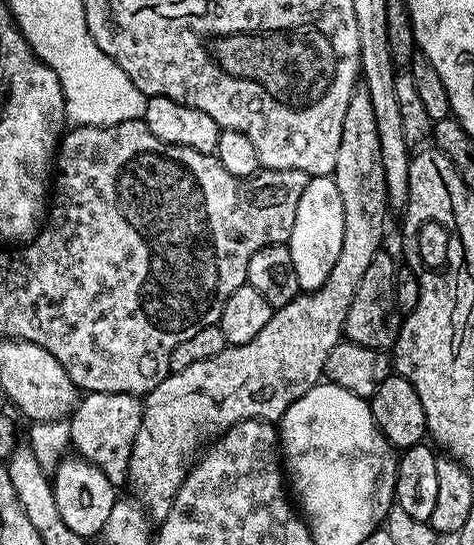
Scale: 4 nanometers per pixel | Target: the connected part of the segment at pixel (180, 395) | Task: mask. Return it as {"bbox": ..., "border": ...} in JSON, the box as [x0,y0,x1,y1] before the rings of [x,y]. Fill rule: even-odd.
{"bbox":[126,91,388,523],"border":[[[356,91],[348,103],[348,111],[344,111],[344,127],[340,131],[340,151],[336,151],[336,167],[332,176],[336,183],[336,191],[340,191],[340,203],[344,203],[344,243],[340,243],[340,255],[336,258],[332,271],[328,271],[328,279],[324,279],[322,286],[319,289],[299,292],[298,296],[292,299],[292,303],[284,303],[284,307],[275,309],[272,319],[268,319],[268,324],[262,328],[260,335],[256,335],[256,339],[252,339],[243,345],[227,345],[224,351],[220,351],[220,355],[212,355],[212,359],[204,359],[200,363],[192,363],[192,367],[184,367],[184,371],[170,372],[153,391],[145,394],[142,401],[140,431],[136,431],[136,439],[132,443],[132,455],[130,456],[126,476],[129,488],[134,488],[132,490],[133,496],[137,498],[142,508],[145,509],[146,515],[150,518],[151,522],[160,523],[168,515],[168,511],[172,511],[172,503],[184,483],[192,462],[199,456],[200,450],[203,448],[202,440],[205,437],[211,436],[210,438],[213,438],[215,435],[221,435],[241,421],[281,422],[284,411],[288,411],[288,407],[292,407],[292,403],[296,403],[296,399],[300,399],[300,395],[304,395],[311,387],[323,380],[324,363],[328,363],[328,354],[331,353],[332,347],[336,347],[339,341],[343,340],[344,319],[348,319],[348,307],[352,307],[352,299],[356,295],[356,287],[360,287],[360,279],[364,279],[364,271],[368,271],[368,267],[372,267],[372,259],[376,259],[376,255],[383,248],[382,232],[386,229],[386,213],[388,214],[386,184],[384,183],[384,163],[380,159],[380,135],[376,131],[376,111],[372,111],[372,99],[364,91]]]}

